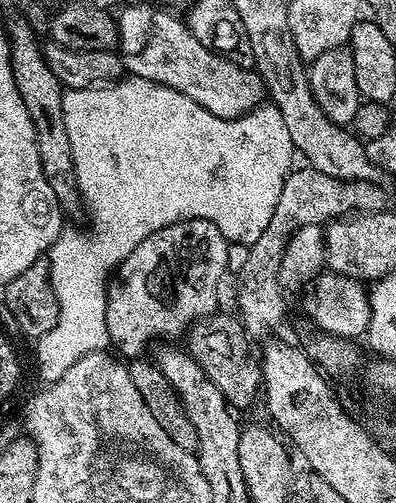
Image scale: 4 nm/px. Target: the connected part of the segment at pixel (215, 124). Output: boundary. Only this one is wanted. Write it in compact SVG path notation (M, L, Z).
M122 77L112 83L64 92L63 125L67 125L67 138L71 140L75 181L79 185L81 202L87 212L87 219L89 215L89 231L62 230L57 238L50 242L47 252L49 286L55 293L55 301L59 301L59 317L55 321L55 329L42 335L35 343L35 347L37 347L37 371L45 378L46 384L59 381L63 377L63 373L67 373L67 369L71 369L71 365L75 365L75 361L79 361L79 357L87 357L87 353L103 351L110 346L107 321L105 320L107 317L107 297L105 296L107 284L117 268L121 266L122 261L129 256L131 249L135 249L135 245L142 243L148 235L172 223L181 223L185 219L206 219L215 224L219 233L223 233L223 237L229 240L230 244L248 245L259 241L263 229L267 229L267 221L271 221L271 213L275 213L279 193L283 193L283 181L295 167L295 162L293 163L295 148L291 141L291 133L287 133L287 124L283 122L279 109L272 105L261 106L254 106L248 113L238 114L234 118L224 119L207 109L203 109L203 105L195 105L195 101L191 101L191 97L183 97L183 93L179 93L167 85L159 85L155 81L136 77Z

